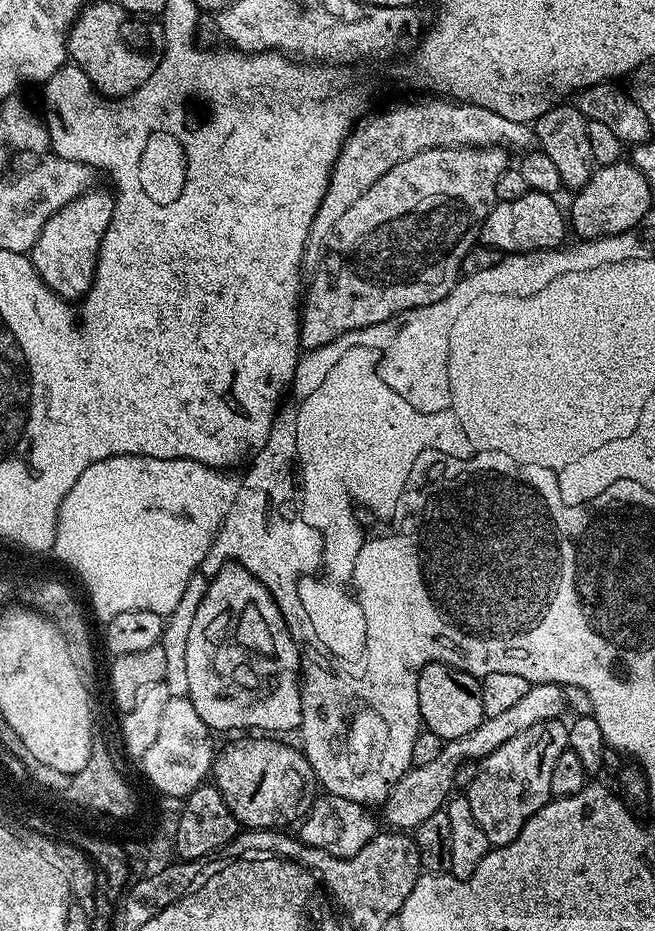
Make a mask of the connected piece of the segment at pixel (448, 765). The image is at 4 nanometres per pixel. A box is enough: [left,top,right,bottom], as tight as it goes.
[383,684,566,830]

